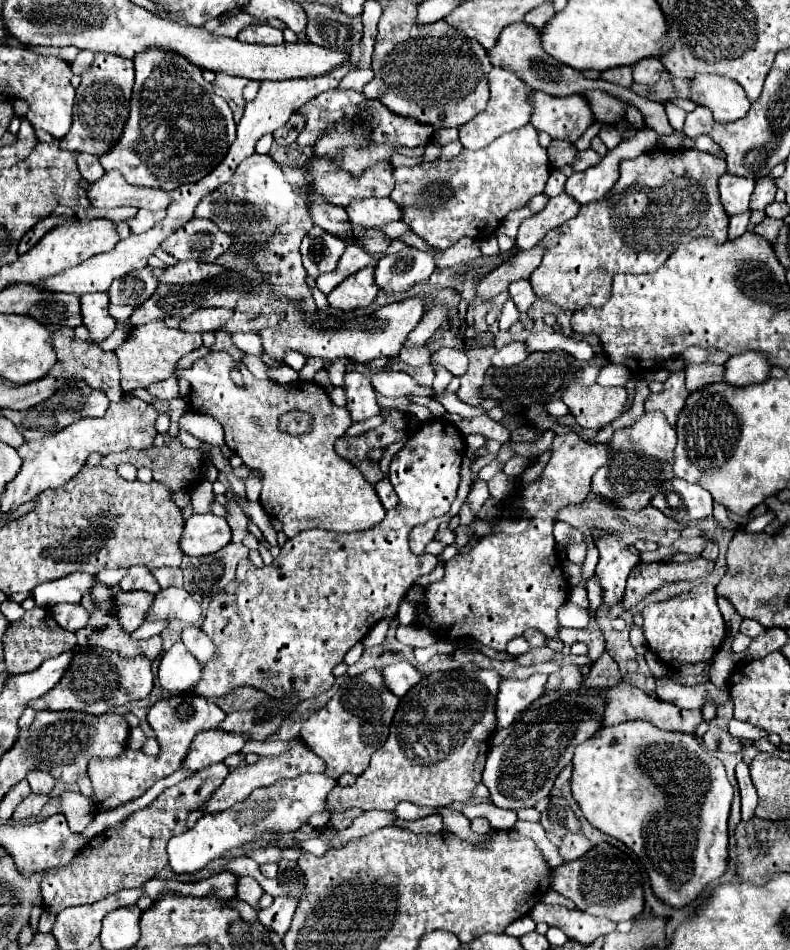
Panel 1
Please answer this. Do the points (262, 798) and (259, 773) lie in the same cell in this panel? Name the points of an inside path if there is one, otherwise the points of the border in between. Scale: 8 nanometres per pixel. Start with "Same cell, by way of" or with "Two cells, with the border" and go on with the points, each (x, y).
Two cells, with the border (210, 813), (226, 811), (247, 799), (255, 789), (268, 787), (273, 785), (273, 783), (279, 782), (281, 779), (294, 779), (299, 775), (314, 773)

